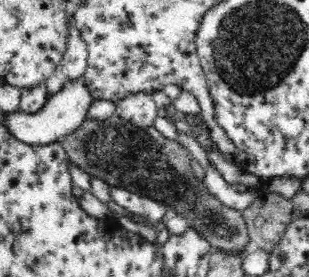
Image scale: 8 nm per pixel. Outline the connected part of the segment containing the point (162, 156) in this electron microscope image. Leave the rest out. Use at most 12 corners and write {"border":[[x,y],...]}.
{"border":[[119,115],[60,140],[110,187],[195,214],[212,251],[242,253],[241,211],[199,183],[188,150]]}

